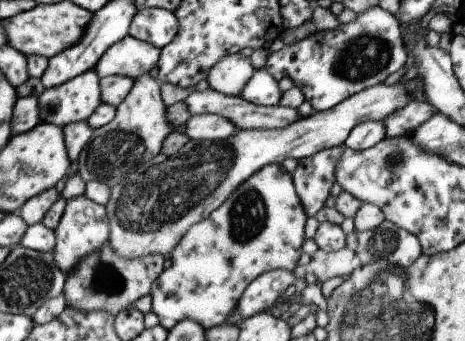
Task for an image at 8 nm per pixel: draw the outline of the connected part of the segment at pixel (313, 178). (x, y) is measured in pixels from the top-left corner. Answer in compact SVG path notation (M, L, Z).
M343 143L340 147L320 149L296 161L292 182L307 217L314 216L327 199L329 189L335 182L335 164L345 148Z

